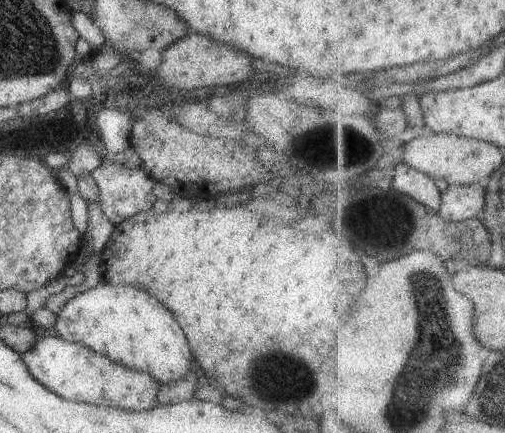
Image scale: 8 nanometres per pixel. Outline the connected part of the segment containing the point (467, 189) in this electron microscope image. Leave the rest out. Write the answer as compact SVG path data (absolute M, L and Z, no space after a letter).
M485 184L452 187L441 194L441 206L437 213L444 223L462 226L466 219L479 218L485 209Z

